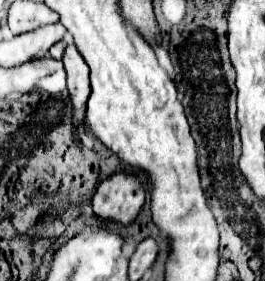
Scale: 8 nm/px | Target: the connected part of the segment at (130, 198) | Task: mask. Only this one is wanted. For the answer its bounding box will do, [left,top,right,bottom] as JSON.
[92,174,144,228]

